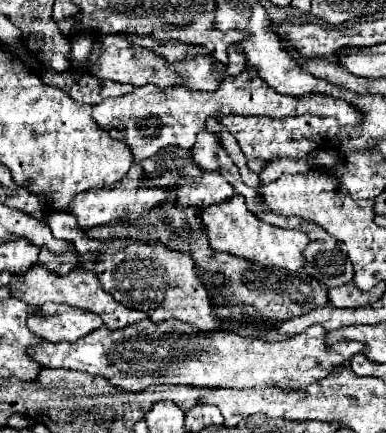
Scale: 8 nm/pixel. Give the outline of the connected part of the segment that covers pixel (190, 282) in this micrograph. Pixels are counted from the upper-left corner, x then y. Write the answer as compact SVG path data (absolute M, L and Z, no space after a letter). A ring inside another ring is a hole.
M51 212L47 224L55 238L73 242L75 250L85 256L85 268L99 276L103 288L115 300L123 302L129 308L145 312L149 320L161 322L177 318L201 330L217 330L223 324L223 320L213 314L209 292L195 274L191 252L177 252L167 244L163 246L161 242L141 242L133 238L89 238L71 212ZM93 254L99 256L99 262L95 264L89 258Z

